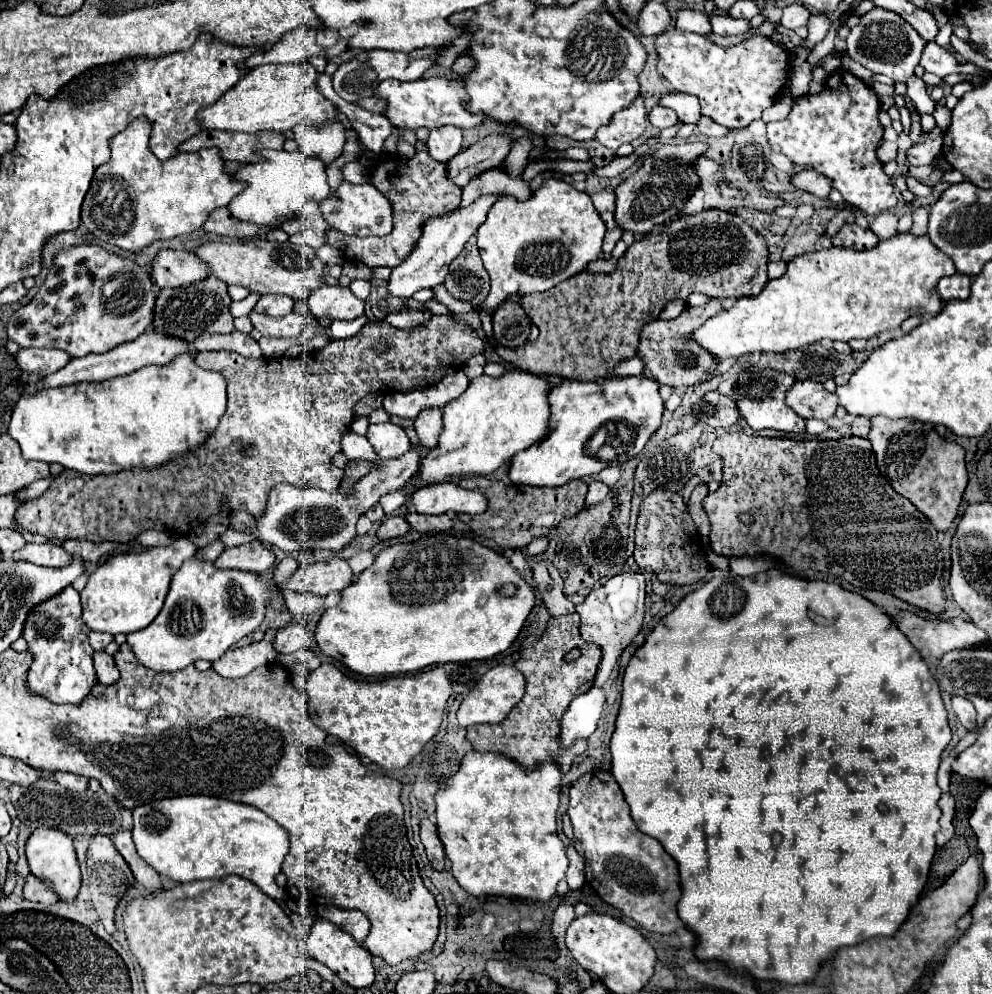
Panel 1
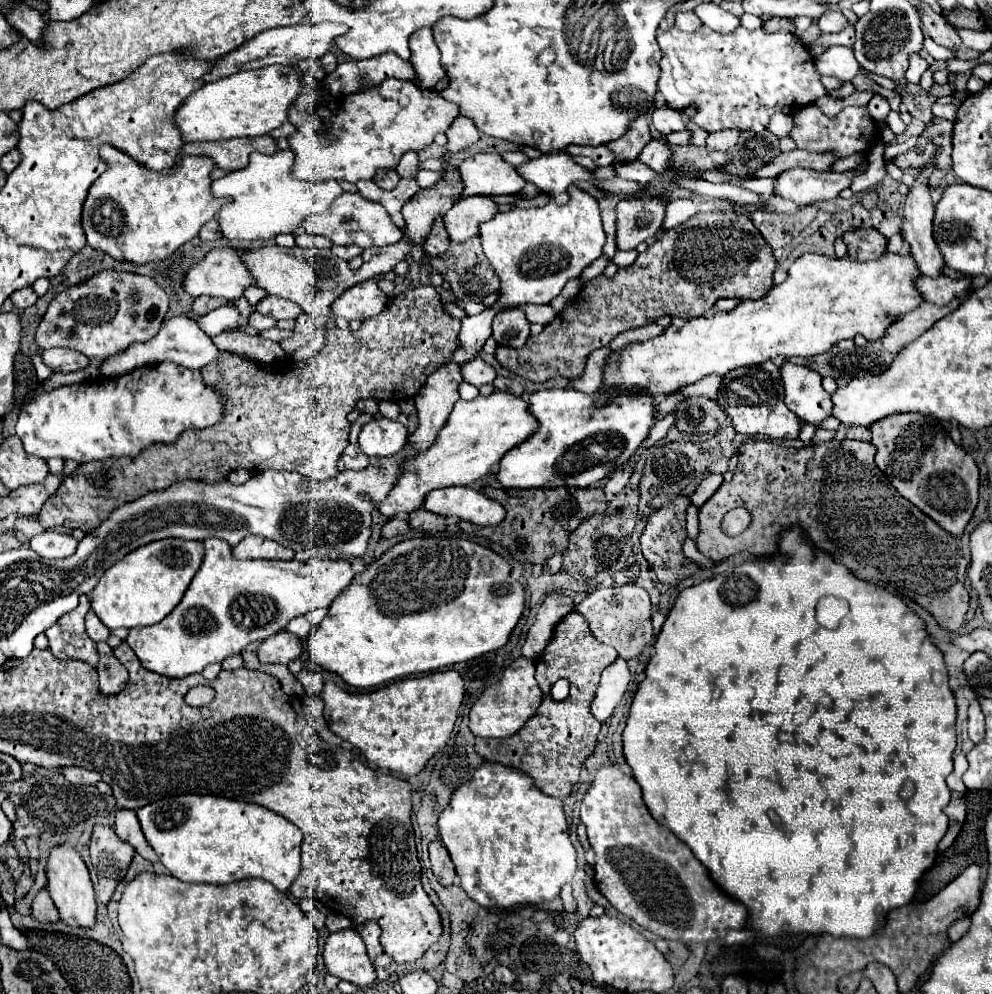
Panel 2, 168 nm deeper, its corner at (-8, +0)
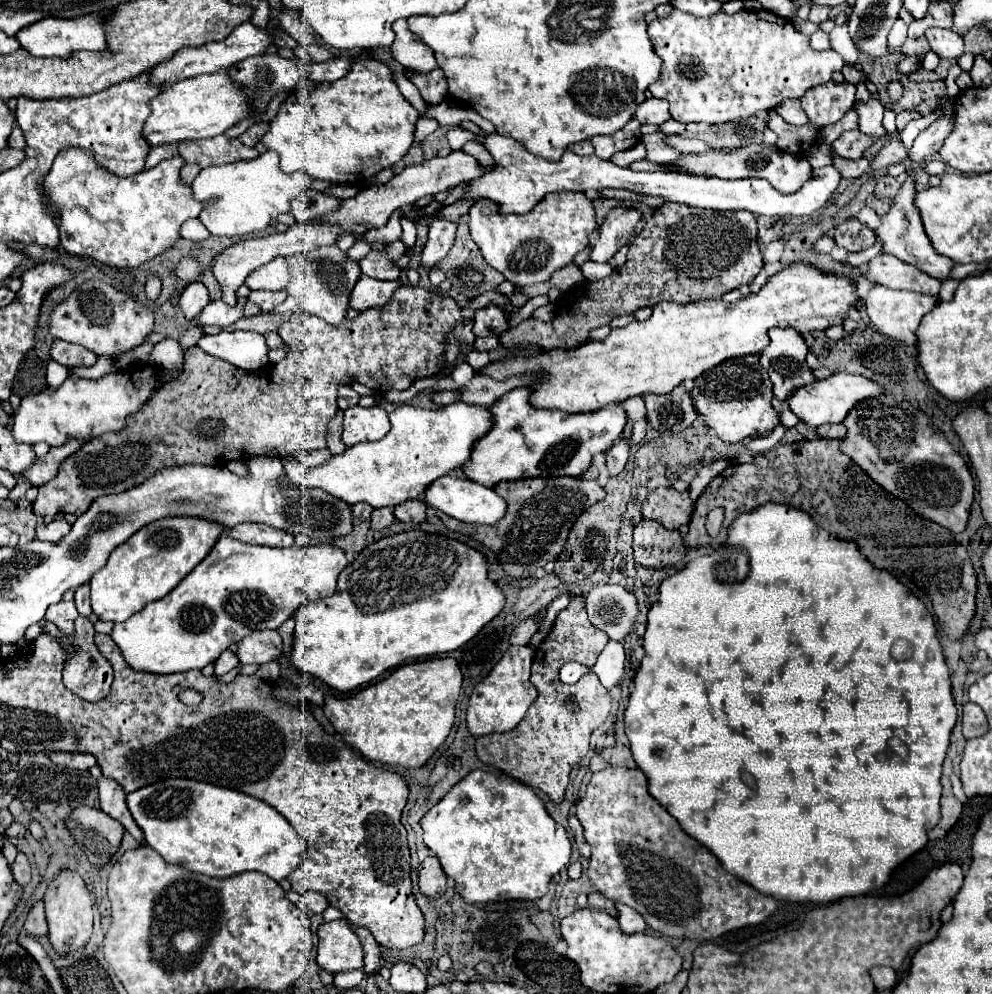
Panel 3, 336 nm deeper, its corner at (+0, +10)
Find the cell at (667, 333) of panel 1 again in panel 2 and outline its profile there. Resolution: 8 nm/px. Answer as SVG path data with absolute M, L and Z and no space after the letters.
M653 322L653 324L641 326L641 328L633 328L633 330L627 330L627 332L619 334L617 338L613 338L613 340L609 342L609 348L611 348L611 350L617 350L617 348L629 344L629 342L645 342L645 340L655 338L655 336L659 336L659 334L661 334L661 328Z

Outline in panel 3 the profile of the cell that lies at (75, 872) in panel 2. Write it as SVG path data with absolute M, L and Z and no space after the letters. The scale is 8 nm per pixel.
M61 870L45 892L45 910L49 920L49 940L57 952L77 950L87 944L93 930L93 900L75 870Z

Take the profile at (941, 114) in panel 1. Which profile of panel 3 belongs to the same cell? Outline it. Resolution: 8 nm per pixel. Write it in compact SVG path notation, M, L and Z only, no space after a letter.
M905 56L905 58L899 62L899 72L901 72L901 74L919 72L921 68L923 68L923 58L917 58L917 56Z

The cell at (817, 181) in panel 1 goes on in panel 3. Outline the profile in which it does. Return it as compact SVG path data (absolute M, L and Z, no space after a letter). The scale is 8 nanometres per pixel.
M759 144L745 146L733 154L725 154L721 150L709 150L703 154L685 154L679 162L677 168L689 174L707 174L707 176L717 176L717 178L765 178L771 182L771 186L783 194L797 192L803 188L807 180L813 176L813 168L809 166L805 156L791 156L787 152L779 150L767 150L761 148Z

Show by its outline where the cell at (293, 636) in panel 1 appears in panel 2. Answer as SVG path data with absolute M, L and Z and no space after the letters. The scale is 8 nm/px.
M289 632L275 634L267 640L263 640L257 648L257 656L261 664L289 664L291 660L299 658L301 654L301 640Z

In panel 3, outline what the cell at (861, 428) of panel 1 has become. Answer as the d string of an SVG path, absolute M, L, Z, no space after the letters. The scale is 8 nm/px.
M825 424L817 428L819 438L843 438L847 432L847 428L843 424Z

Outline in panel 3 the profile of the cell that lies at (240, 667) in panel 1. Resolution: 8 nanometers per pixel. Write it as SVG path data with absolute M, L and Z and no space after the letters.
M223 650L221 652L221 656L219 656L219 660L215 660L215 674L217 676L223 676L223 674L227 674L229 670L233 670L235 666L237 666L237 662L239 660L235 660L235 652L233 650Z

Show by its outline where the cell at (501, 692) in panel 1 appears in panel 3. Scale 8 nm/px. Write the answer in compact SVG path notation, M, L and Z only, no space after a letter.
M509 646L503 658L495 664L485 680L481 680L469 698L467 704L467 728L473 736L485 736L493 732L509 732L515 728L523 716L527 714L529 706L535 702L537 688L529 680L533 650L529 646Z

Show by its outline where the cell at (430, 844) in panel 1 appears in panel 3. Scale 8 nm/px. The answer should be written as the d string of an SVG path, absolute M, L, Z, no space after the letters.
M431 854L425 858L421 872L419 872L419 888L427 896L441 896L447 888L447 876L441 870L439 860L435 860Z

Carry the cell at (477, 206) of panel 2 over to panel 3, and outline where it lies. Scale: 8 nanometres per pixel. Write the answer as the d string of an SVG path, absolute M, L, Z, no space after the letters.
M435 218L429 226L429 240L425 244L421 264L427 268L433 268L451 250L455 232L457 232L455 222L447 222L445 218Z

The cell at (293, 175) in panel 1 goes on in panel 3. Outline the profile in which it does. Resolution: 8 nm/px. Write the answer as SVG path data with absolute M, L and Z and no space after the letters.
M267 150L255 160L231 162L201 170L191 188L193 196L203 202L199 218L213 236L243 236L255 230L265 230L279 214L291 212L291 200L307 190L313 182L315 178L307 176L305 172L283 174L279 168L279 154Z

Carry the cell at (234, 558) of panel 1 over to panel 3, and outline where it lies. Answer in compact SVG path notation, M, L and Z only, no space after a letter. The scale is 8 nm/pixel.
M239 524L235 528L231 528L229 536L233 540L245 542L245 544L259 544L259 546L277 546L277 548L287 548L293 546L293 536L283 532L283 530L275 530L273 526L267 524Z

